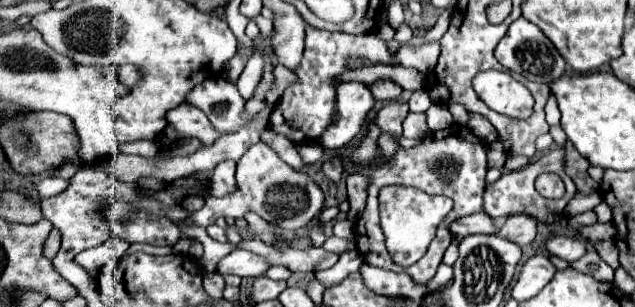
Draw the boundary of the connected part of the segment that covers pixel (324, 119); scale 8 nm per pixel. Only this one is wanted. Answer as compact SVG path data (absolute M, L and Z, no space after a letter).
M306 26L306 48L304 58L296 70L298 84L292 84L286 88L284 96L278 100L276 110L270 118L270 130L274 134L286 136L292 144L304 144L318 140L326 128L332 124L334 112L336 112L336 88L334 82L350 72L348 58L366 58L370 62L382 62L382 64L400 64L400 66L414 66L420 72L428 74L436 66L436 58L440 54L438 42L430 44L416 44L416 46L400 46L396 54L390 54L388 44L374 34L368 36L352 36L344 32L326 32L316 30L314 26Z

